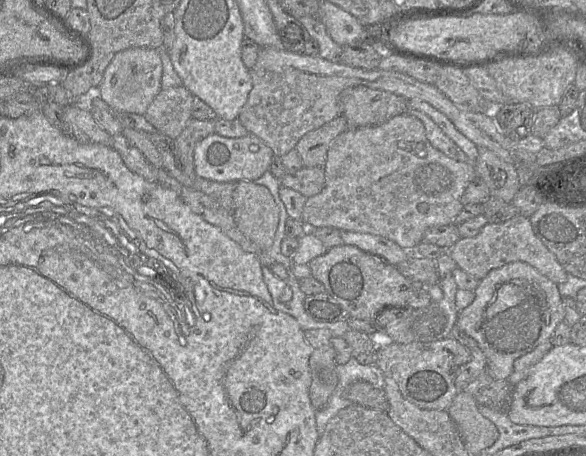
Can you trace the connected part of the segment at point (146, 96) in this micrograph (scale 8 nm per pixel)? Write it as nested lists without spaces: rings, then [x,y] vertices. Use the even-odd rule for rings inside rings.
[[[132,47],[115,54],[104,71],[96,93],[117,113],[144,115],[148,106],[162,89],[162,60],[158,50]]]

